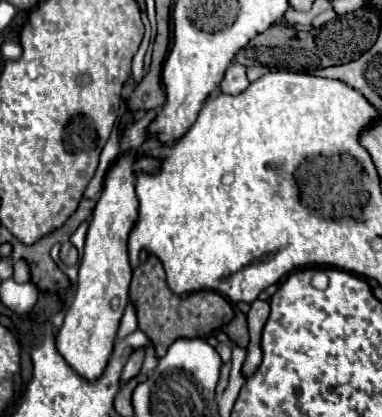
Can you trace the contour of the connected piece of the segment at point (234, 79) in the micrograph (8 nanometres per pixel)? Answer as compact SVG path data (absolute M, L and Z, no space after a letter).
M232 63L232 65L226 69L224 79L220 81L220 89L222 89L224 93L230 93L230 95L242 93L248 85L250 85L250 81L246 79L244 65L240 65L240 63Z

